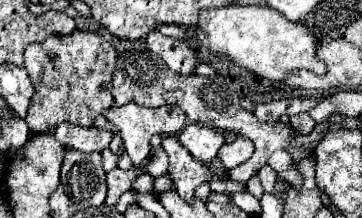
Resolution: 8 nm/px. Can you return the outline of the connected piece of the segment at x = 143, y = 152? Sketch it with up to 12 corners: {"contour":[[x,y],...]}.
{"contour":[[174,104],[112,106],[106,120],[120,130],[138,166],[150,138],[178,134],[184,110]]}

